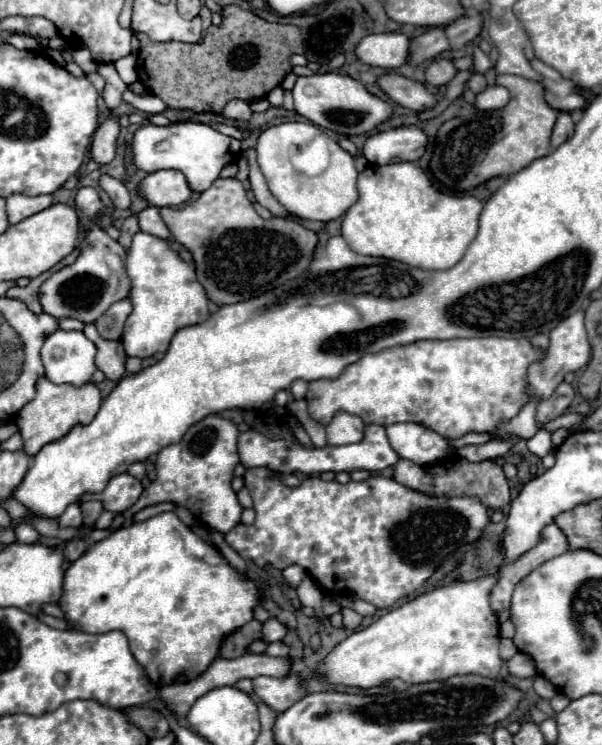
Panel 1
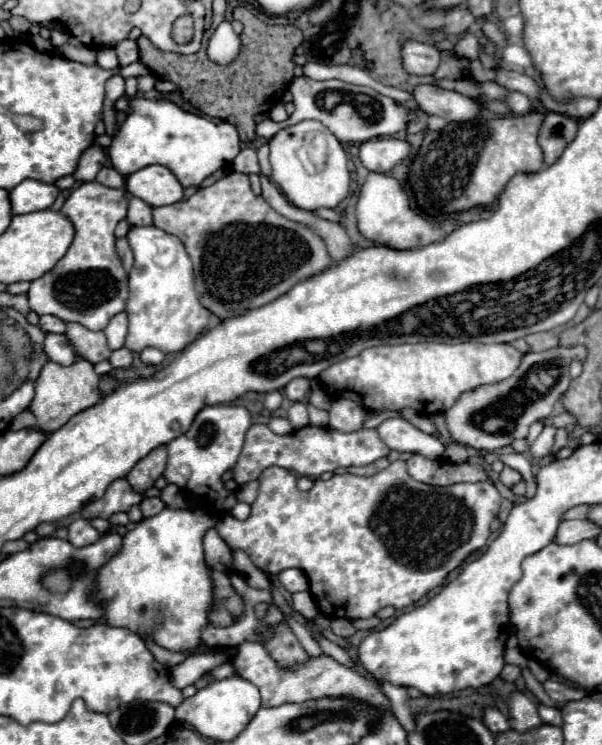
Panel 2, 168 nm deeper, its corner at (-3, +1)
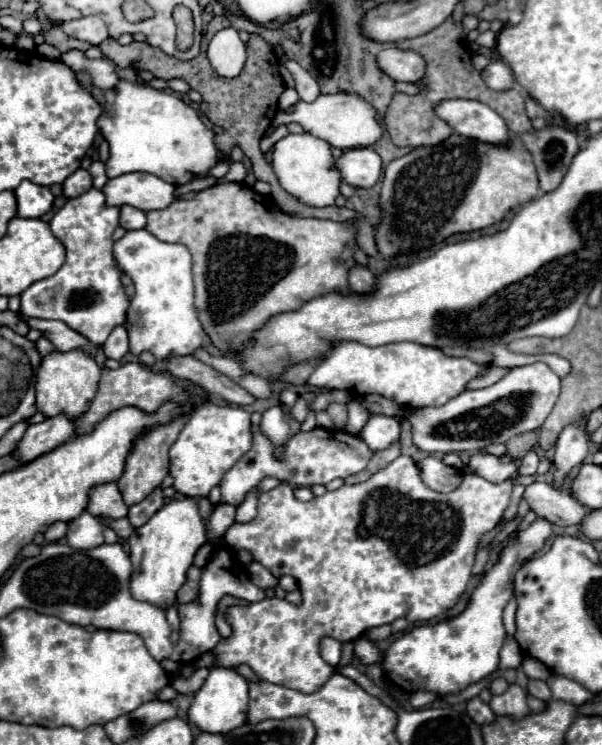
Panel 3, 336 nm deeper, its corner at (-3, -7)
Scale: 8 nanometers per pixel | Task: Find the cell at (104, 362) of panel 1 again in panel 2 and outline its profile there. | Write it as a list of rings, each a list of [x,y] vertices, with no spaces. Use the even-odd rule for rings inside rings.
[[[67,322],[65,336],[71,340],[71,348],[75,348],[75,352],[79,352],[79,356],[89,360],[91,364],[97,364],[111,356],[111,350],[107,346],[107,338],[103,332],[93,332],[89,328],[83,328],[81,324]]]

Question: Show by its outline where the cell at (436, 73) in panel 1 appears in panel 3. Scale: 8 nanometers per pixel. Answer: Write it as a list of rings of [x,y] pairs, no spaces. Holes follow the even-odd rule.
[[[387,48],[377,56],[379,68],[393,80],[419,82],[425,76],[425,60],[421,54],[401,48]]]

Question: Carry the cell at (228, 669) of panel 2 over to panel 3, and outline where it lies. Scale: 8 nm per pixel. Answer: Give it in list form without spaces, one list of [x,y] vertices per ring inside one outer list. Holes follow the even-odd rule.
[[[199,668],[199,670],[195,670],[195,672],[191,674],[191,678],[187,678],[187,680],[183,680],[183,678],[173,678],[173,680],[171,680],[171,686],[173,686],[177,692],[181,692],[181,694],[195,694],[195,692],[203,686],[203,682],[205,682],[207,676],[209,676],[209,668]]]

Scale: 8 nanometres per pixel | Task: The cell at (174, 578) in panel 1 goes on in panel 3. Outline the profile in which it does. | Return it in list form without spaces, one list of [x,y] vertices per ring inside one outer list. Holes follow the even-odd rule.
[[[183,498],[165,504],[147,524],[135,528],[127,542],[133,564],[133,574],[129,580],[131,594],[135,600],[143,600],[165,610],[177,604],[177,592],[187,582],[187,570],[193,566],[197,550],[207,542],[207,532],[195,500]]]

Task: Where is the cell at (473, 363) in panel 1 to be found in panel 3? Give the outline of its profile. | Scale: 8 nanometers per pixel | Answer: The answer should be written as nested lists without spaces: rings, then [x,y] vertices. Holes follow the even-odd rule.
[[[339,344],[329,352],[329,358],[321,360],[319,366],[309,376],[307,384],[325,390],[347,390],[355,398],[365,394],[379,394],[393,400],[405,408],[427,408],[443,406],[447,400],[465,392],[473,378],[487,374],[485,364],[477,364],[469,358],[447,356],[437,348],[423,348],[421,344],[385,344],[385,346],[365,346],[365,344]]]

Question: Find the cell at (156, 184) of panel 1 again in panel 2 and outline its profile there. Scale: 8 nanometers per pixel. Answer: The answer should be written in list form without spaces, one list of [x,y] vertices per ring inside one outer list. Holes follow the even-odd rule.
[[[147,166],[125,180],[129,194],[141,198],[149,206],[167,206],[183,198],[183,188],[171,170],[163,166]]]

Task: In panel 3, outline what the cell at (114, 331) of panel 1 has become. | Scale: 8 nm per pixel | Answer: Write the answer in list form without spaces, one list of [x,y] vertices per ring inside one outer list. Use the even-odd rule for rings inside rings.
[[[117,326],[109,338],[103,344],[103,352],[107,358],[121,360],[129,352],[129,340],[127,340],[127,330],[123,326]]]

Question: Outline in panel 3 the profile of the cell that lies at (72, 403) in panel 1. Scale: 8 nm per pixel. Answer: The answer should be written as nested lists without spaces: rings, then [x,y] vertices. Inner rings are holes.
[[[81,350],[75,352],[53,352],[51,356],[45,356],[41,362],[41,368],[37,372],[37,410],[43,412],[43,416],[53,418],[57,414],[65,414],[71,422],[79,420],[87,410],[91,400],[97,392],[97,382],[101,376],[101,368],[95,364],[95,360]]]

